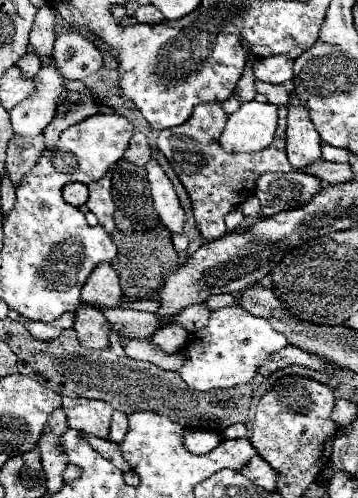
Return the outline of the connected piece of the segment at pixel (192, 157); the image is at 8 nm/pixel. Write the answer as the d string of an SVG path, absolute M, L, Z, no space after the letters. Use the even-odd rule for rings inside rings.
M199 104L195 108L191 120L181 124L179 128L163 130L157 138L157 148L165 154L173 170L177 172L181 184L185 186L191 206L193 218L205 240L219 240L227 234L225 216L241 202L243 198L255 192L255 180L261 172L275 170L275 172L291 172L291 164L285 154L285 140L283 132L287 128L287 106L279 106L279 126L275 130L275 138L269 148L251 154L251 164L245 164L239 154L227 154L219 146L219 136L227 122L227 114L223 112L221 104ZM247 166L247 168L245 168ZM241 176L241 180L239 180Z

